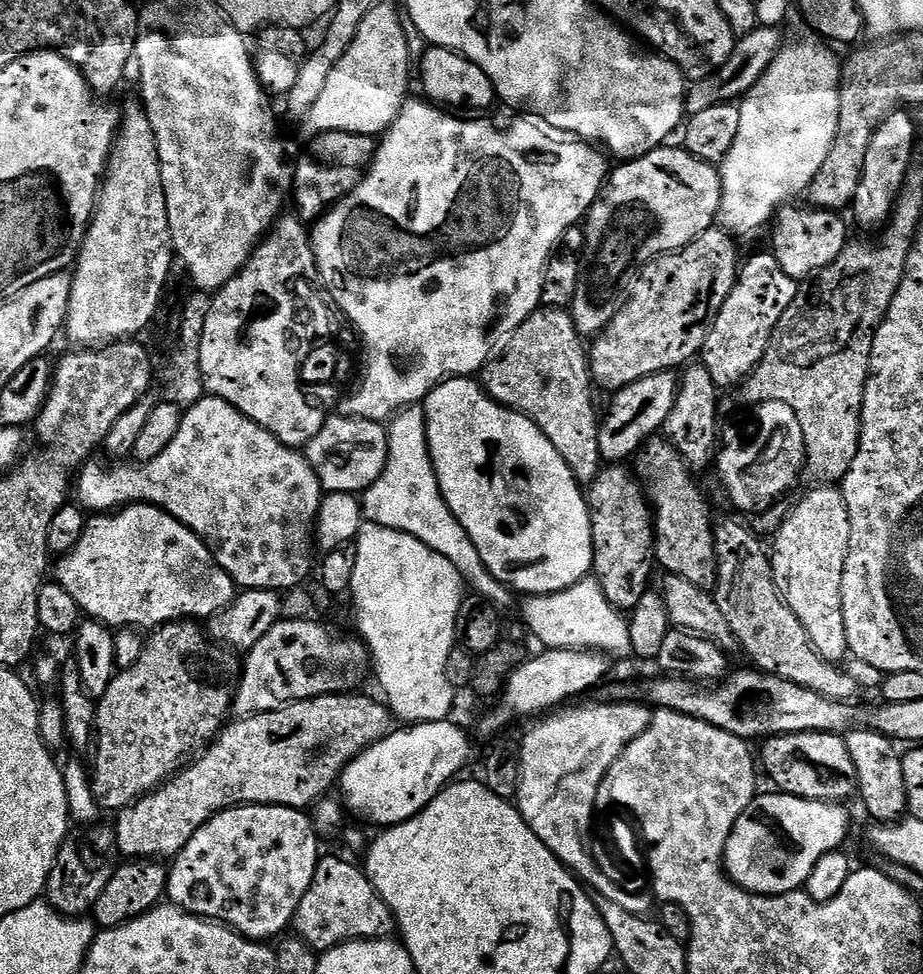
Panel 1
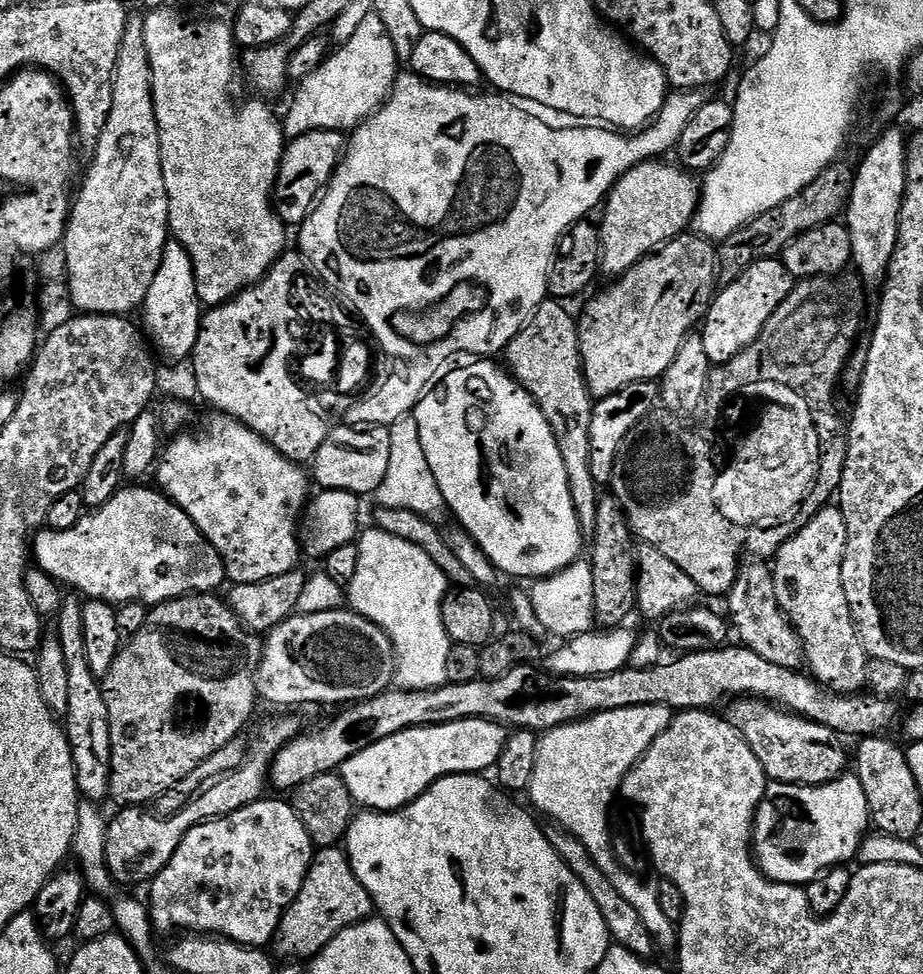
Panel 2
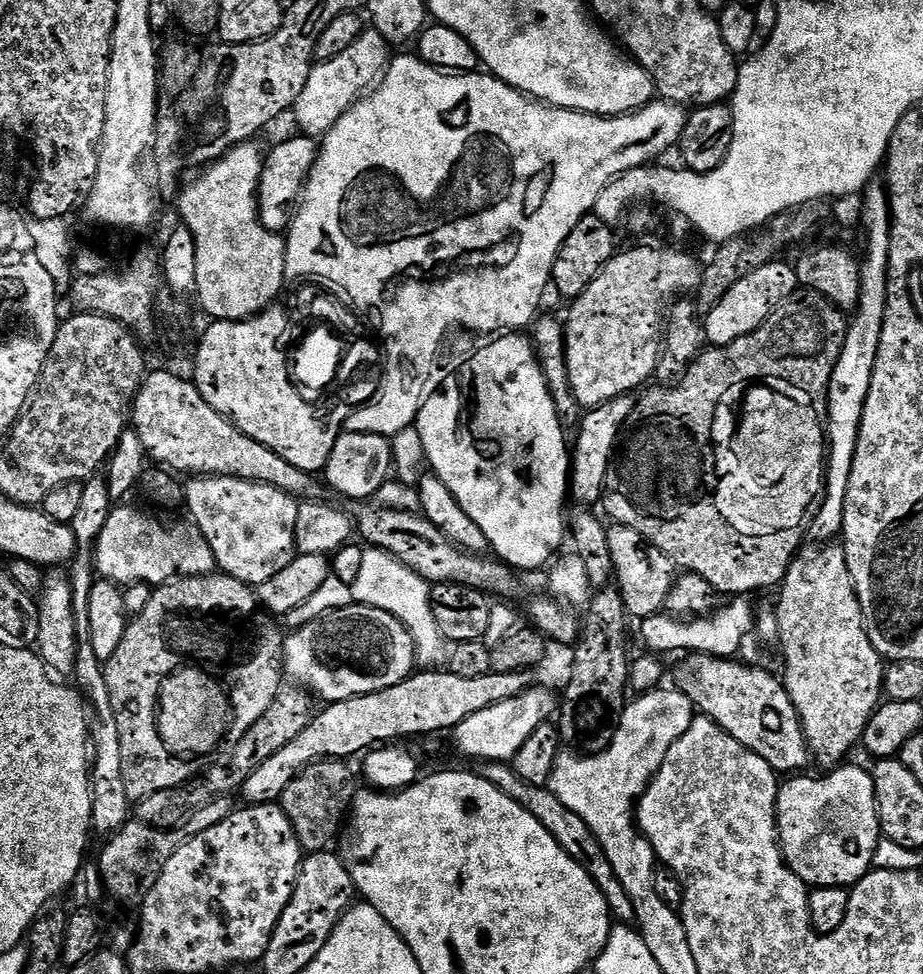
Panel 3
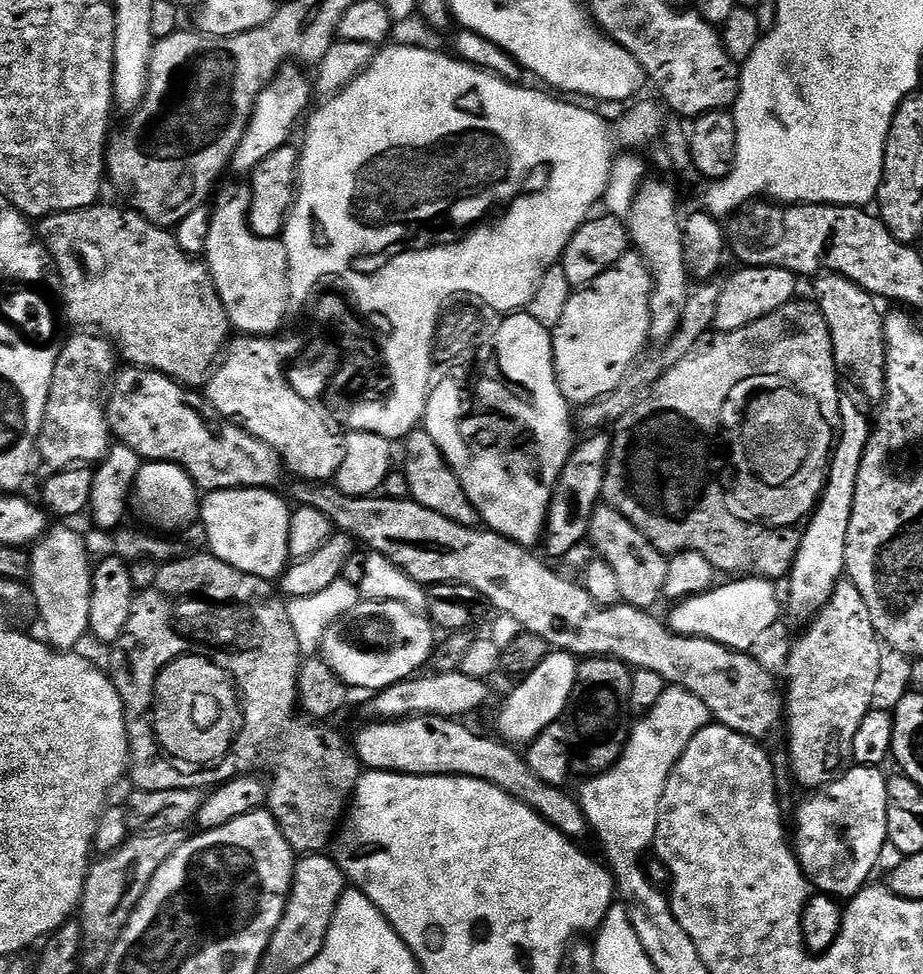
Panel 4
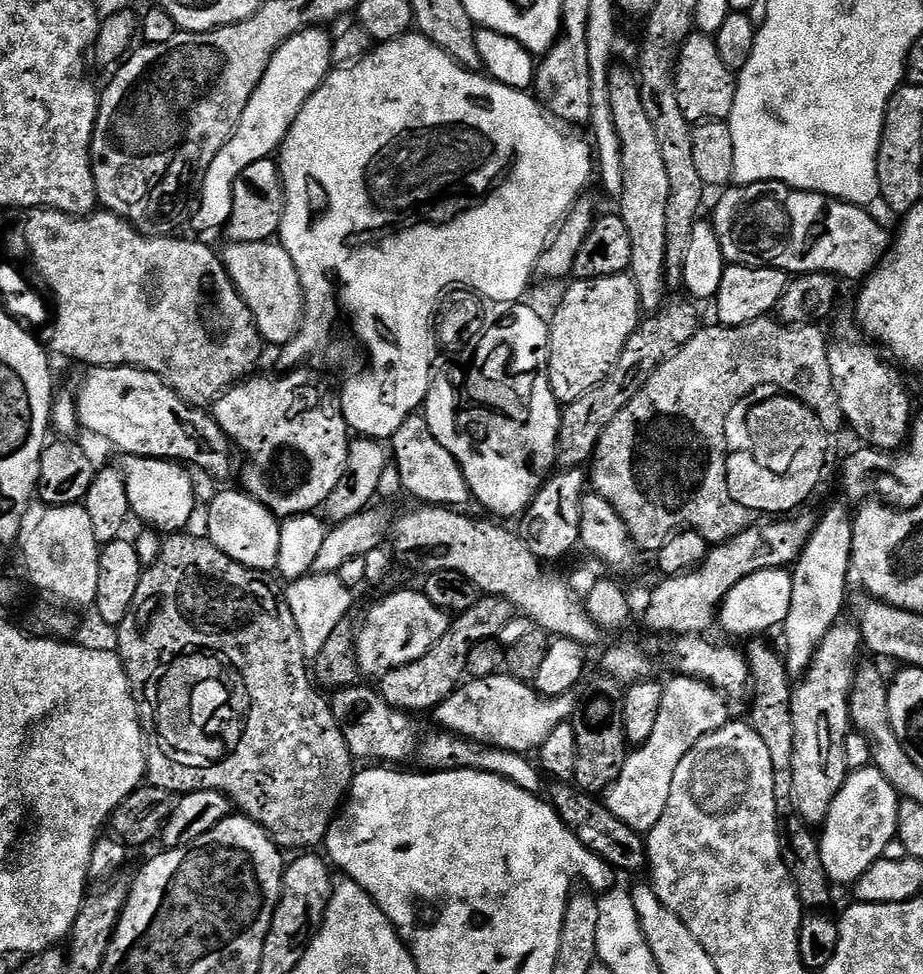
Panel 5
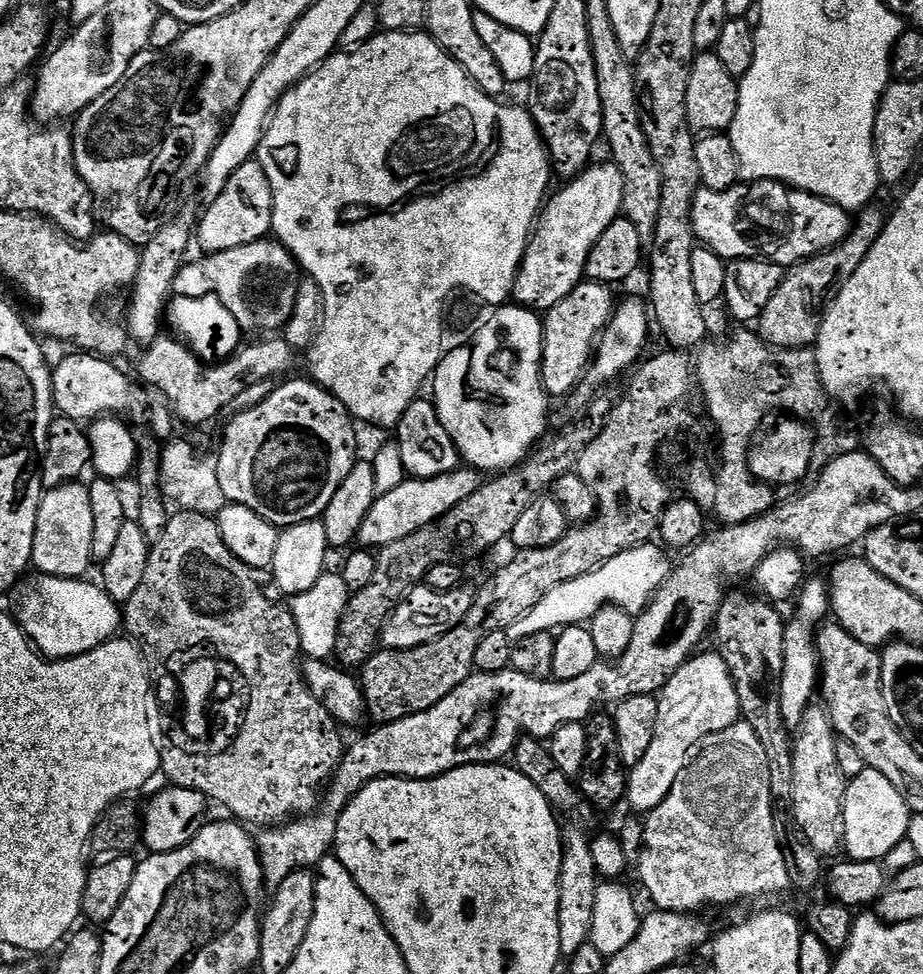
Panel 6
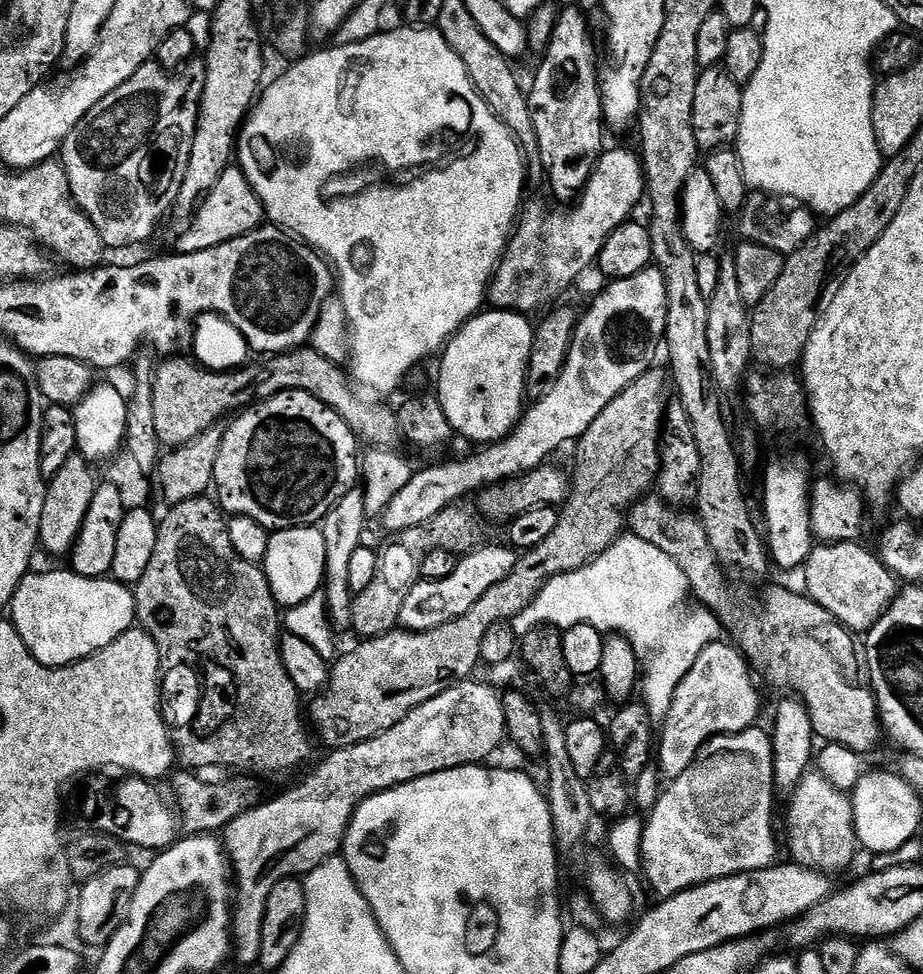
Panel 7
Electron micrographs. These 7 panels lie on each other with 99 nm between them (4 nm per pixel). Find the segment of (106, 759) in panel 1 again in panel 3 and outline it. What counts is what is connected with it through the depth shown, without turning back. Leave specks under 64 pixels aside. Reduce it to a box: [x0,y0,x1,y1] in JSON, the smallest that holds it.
[104,574,286,802]

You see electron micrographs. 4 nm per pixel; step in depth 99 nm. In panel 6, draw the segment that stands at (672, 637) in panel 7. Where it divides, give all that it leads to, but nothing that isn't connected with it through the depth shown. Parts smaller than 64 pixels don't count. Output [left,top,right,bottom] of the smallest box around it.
[506,543,670,642]

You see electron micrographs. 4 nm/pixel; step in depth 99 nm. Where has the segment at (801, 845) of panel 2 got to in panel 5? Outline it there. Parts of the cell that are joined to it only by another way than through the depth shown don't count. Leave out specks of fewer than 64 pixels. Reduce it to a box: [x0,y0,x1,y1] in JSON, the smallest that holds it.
[818,766,901,885]

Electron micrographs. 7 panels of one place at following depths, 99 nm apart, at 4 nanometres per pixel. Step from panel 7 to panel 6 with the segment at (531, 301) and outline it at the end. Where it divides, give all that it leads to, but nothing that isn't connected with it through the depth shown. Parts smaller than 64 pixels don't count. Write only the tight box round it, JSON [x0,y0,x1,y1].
[514,162,626,314]

